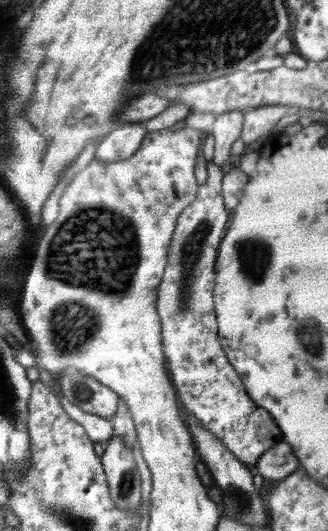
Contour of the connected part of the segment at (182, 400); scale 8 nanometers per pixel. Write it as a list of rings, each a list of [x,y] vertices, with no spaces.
[[[208,161],[207,173],[208,180],[198,186],[197,197],[177,218],[163,278],[157,287],[155,309],[161,324],[168,373],[181,410],[195,417],[241,463],[250,467],[267,449],[281,441],[281,431],[273,417],[249,397],[219,342],[213,301],[216,283],[214,267],[231,211],[224,205],[219,165]]]

